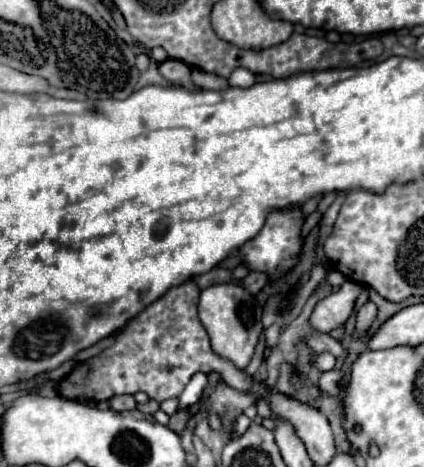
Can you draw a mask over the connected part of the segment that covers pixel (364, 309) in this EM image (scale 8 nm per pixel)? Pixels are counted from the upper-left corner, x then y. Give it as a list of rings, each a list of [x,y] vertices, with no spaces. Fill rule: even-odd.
[[[367,300],[367,302],[357,310],[357,324],[355,324],[355,328],[357,328],[359,332],[365,332],[365,330],[373,324],[375,316],[377,316],[377,306],[375,306],[371,300]]]

